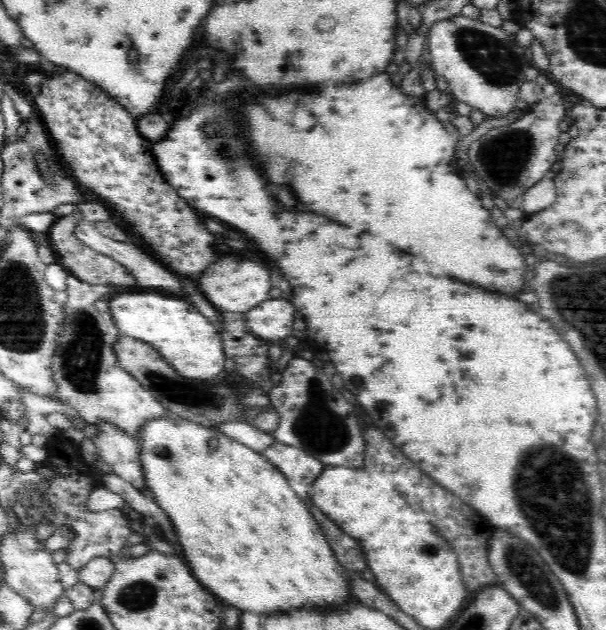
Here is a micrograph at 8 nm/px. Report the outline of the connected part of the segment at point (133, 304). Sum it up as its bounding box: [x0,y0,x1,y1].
[107,293,226,379]

